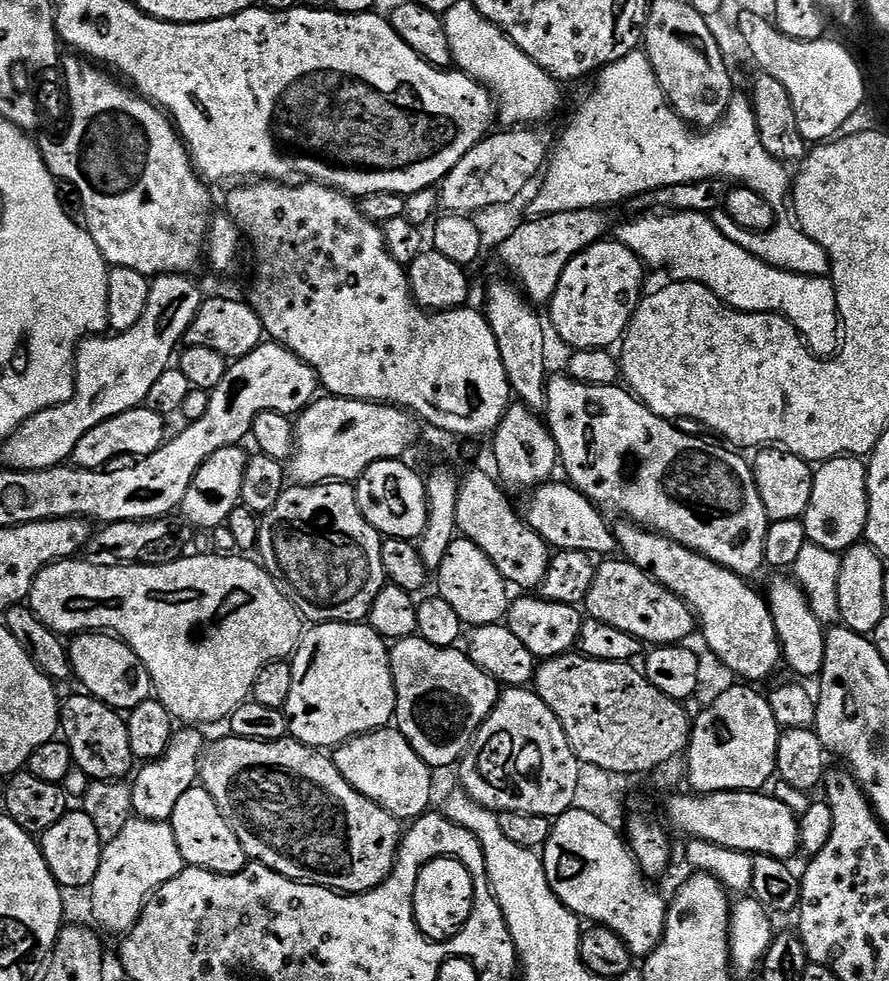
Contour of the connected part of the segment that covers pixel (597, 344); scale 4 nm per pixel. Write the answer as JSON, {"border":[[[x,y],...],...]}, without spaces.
{"border":[[[612,238],[592,244],[585,252],[576,255],[568,263],[566,270],[562,270],[562,278],[550,301],[551,331],[553,328],[572,350],[611,349],[611,344],[615,345],[628,331],[628,324],[640,304],[644,273],[644,264],[626,245]]]}

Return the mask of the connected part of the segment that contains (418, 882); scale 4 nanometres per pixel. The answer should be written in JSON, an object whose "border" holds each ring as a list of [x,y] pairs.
{"border":[[[451,854],[429,857],[420,867],[415,867],[410,895],[418,932],[426,934],[426,940],[434,944],[442,944],[446,938],[458,936],[460,930],[470,923],[470,918],[466,918],[466,914],[476,904],[480,893],[479,884],[479,875],[474,874],[463,860]]]}

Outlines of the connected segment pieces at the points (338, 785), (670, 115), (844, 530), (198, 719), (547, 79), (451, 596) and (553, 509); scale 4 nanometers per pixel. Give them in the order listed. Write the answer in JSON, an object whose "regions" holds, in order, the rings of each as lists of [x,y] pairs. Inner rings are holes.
{"regions":[[[[225,734],[221,740],[216,740],[207,745],[204,749],[203,756],[200,757],[200,774],[199,783],[214,798],[218,810],[222,810],[222,818],[230,822],[230,830],[238,834],[238,842],[242,842],[242,850],[246,850],[249,861],[257,864],[265,864],[270,870],[282,874],[291,880],[299,880],[301,884],[317,884],[323,888],[330,888],[333,892],[343,892],[345,894],[355,894],[357,892],[368,892],[371,888],[377,888],[383,880],[392,872],[392,867],[396,864],[396,852],[400,848],[402,839],[402,824],[395,816],[382,806],[378,806],[370,798],[358,794],[342,778],[342,774],[336,769],[335,759],[323,751],[308,748],[298,740],[285,738],[282,740],[247,740],[241,736]]],[[[643,50],[631,52],[626,54],[626,58],[607,64],[595,80],[596,89],[581,102],[576,117],[561,134],[556,148],[554,144],[554,151],[543,173],[544,181],[542,176],[539,181],[540,189],[532,200],[533,217],[591,208],[604,210],[607,209],[607,204],[620,204],[623,200],[632,200],[635,196],[642,195],[643,192],[651,194],[658,188],[699,180],[736,180],[732,182],[762,194],[762,198],[766,198],[772,208],[783,210],[789,207],[790,172],[788,176],[784,169],[787,168],[785,161],[774,158],[766,150],[766,146],[762,146],[758,138],[752,101],[747,95],[733,95],[724,117],[713,128],[697,134],[672,109]]],[[[854,456],[823,461],[812,477],[810,502],[802,519],[810,544],[844,554],[861,543],[868,530],[868,469],[865,461]]],[[[211,554],[212,556],[184,556],[169,559],[158,564],[119,564],[113,568],[94,566],[83,558],[60,560],[57,564],[47,564],[32,581],[30,607],[47,628],[57,634],[79,634],[81,632],[107,632],[115,634],[126,641],[138,654],[138,658],[152,675],[152,687],[160,705],[172,715],[173,721],[184,726],[204,726],[200,724],[216,724],[219,720],[227,721],[238,706],[251,697],[252,687],[258,674],[266,666],[279,660],[288,660],[300,646],[300,641],[306,631],[302,623],[300,611],[284,596],[280,585],[272,579],[255,559],[243,560],[240,554]]],[[[457,2],[443,13],[446,38],[450,38],[450,50],[455,67],[473,80],[483,84],[492,93],[498,105],[499,123],[504,126],[540,126],[543,120],[548,120],[556,112],[560,104],[561,85],[546,70],[539,68],[494,22],[490,22],[475,6],[475,3]]],[[[457,538],[453,540],[450,550],[446,550],[446,558],[442,558],[442,566],[438,570],[440,576],[439,595],[444,597],[450,606],[454,606],[454,614],[468,626],[478,624],[498,624],[508,615],[510,603],[510,585],[498,574],[494,562],[474,546],[474,542]]],[[[567,482],[541,484],[528,500],[526,523],[553,549],[562,552],[585,552],[593,558],[608,558],[617,551],[616,533],[613,525],[607,524],[605,513],[591,500]]]]}

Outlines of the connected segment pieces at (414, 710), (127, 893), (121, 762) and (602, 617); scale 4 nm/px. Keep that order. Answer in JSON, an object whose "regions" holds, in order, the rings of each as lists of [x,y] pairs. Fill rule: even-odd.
{"regions":[[[[419,634],[397,640],[391,645],[393,684],[396,687],[395,727],[410,742],[410,746],[433,770],[448,768],[457,763],[472,745],[476,732],[494,710],[502,691],[490,674],[486,674],[471,660],[467,651],[459,647],[439,648],[426,642]]],[[[133,818],[122,826],[118,838],[104,845],[102,858],[98,862],[98,874],[94,874],[94,882],[90,886],[92,892],[92,916],[108,932],[127,934],[138,922],[148,899],[154,895],[170,878],[178,878],[185,867],[182,850],[178,850],[178,838],[174,838],[171,823],[163,820],[141,820]]],[[[79,695],[65,699],[60,709],[62,736],[72,751],[73,765],[92,780],[123,781],[133,771],[134,765],[127,719],[95,696]]],[[[627,558],[616,559],[605,559],[597,567],[594,574],[594,582],[588,591],[588,599],[586,601],[586,612],[588,608],[587,615],[598,622],[606,622],[606,626],[614,626],[618,630],[638,638],[648,646],[680,644],[687,641],[684,639],[691,632],[695,633],[698,628],[698,621],[692,609],[683,600],[679,600],[670,590],[666,590],[666,586],[662,586],[657,580],[653,580],[645,572],[638,570],[638,566],[634,566]]]]}

